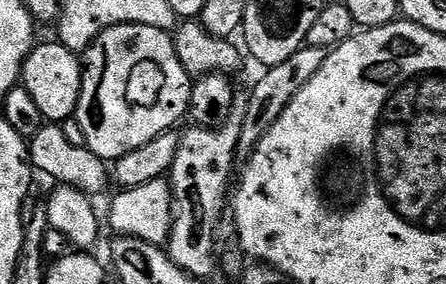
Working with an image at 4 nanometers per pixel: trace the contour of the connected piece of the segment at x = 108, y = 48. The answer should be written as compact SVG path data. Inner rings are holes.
M122 24L105 30L92 40L86 52L82 53L83 81L81 98L77 102L74 119L85 134L85 147L97 154L104 162L114 162L125 154L153 142L162 132L172 131L182 116L188 115L193 78L181 66L177 58L174 39L168 33L153 26Z

